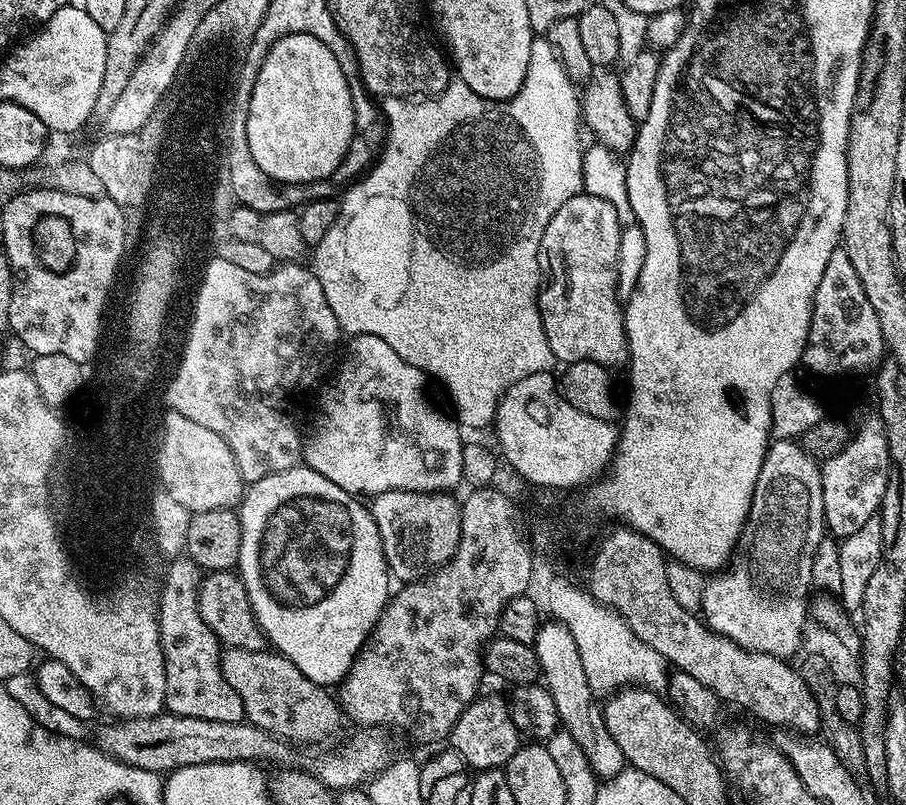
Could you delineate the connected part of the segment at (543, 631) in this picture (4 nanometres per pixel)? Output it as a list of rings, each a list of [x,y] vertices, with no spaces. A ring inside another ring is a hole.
[[[555,618],[549,619],[549,621],[549,624],[548,621],[541,623],[534,645],[536,657],[540,663],[540,671],[548,692],[554,698],[554,706],[558,706],[561,725],[578,742],[578,746],[582,746],[597,777],[601,781],[607,782],[617,776],[626,766],[624,755],[622,750],[618,750],[618,742],[614,742],[610,730],[606,730],[601,705],[598,703],[592,687],[588,684],[579,660],[576,659],[576,647],[570,638],[570,630],[566,630],[566,626]]]

